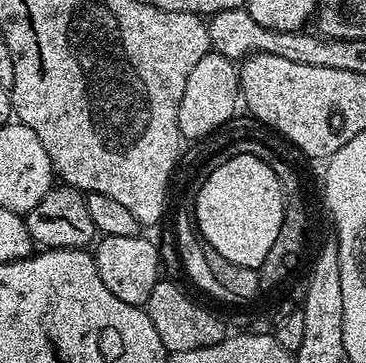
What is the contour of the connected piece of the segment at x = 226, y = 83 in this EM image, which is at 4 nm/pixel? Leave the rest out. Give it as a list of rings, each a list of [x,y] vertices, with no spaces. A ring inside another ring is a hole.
[[[209,51],[187,74],[183,102],[179,102],[179,130],[186,141],[194,142],[210,135],[238,115],[241,100],[241,74],[238,65],[223,54]]]

